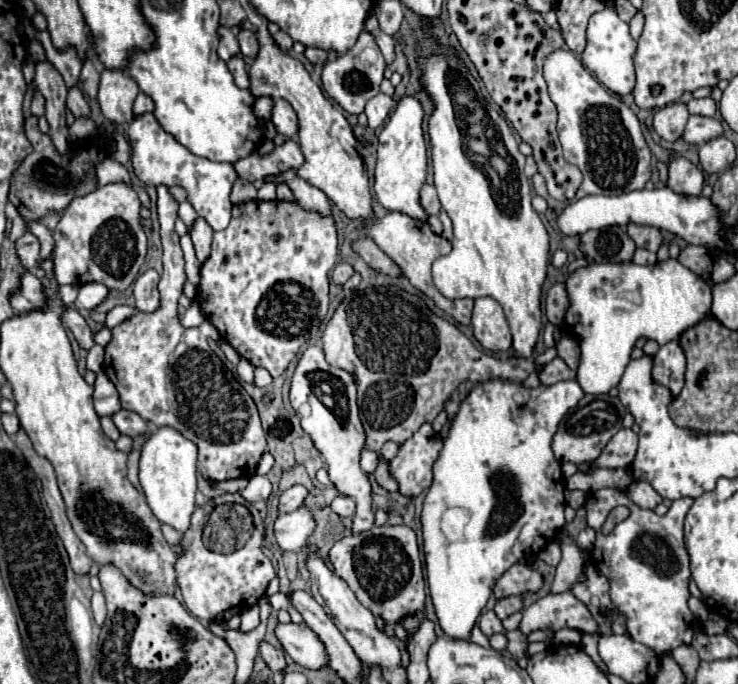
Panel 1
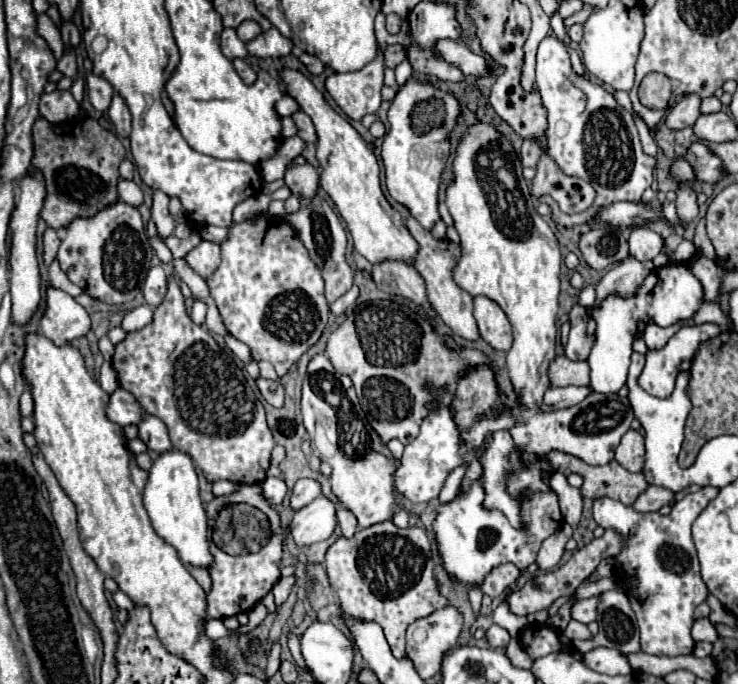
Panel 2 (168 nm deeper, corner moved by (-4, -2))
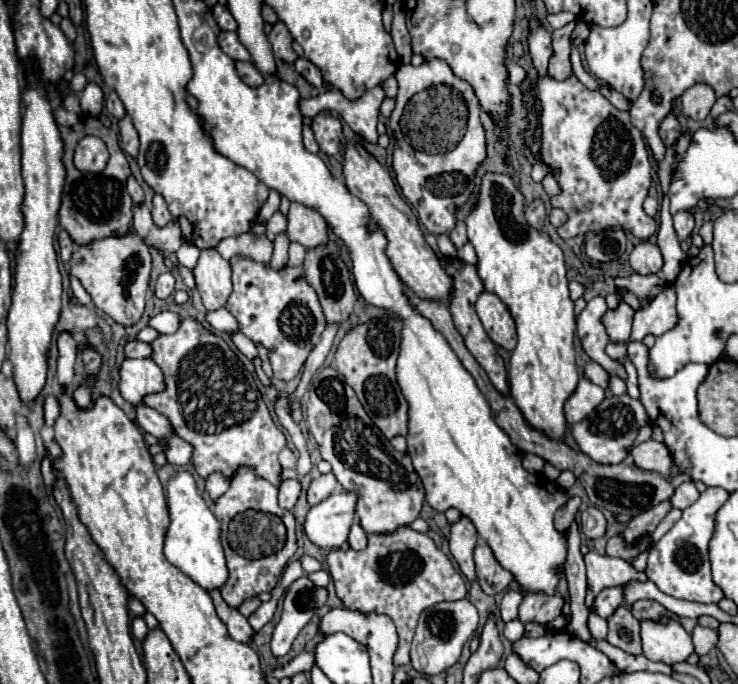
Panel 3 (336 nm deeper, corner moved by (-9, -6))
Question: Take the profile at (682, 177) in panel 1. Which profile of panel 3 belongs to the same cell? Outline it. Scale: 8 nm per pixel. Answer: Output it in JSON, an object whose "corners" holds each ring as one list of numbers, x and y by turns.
{"corners":[[677,212,673,216,673,228,675,228,675,234,677,234,679,242,683,242,691,236,693,226,695,226,695,220,693,220,691,212]]}

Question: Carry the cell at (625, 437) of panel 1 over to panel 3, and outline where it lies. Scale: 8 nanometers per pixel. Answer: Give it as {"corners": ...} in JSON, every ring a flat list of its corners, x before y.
{"corners":[[655,440,641,442,641,444,633,446,631,454,633,454,633,460,635,460,635,464,639,468,661,472,663,476,667,476,673,482,673,486,679,486,681,482,691,480,687,474,671,476,671,462,673,462,673,458,671,458,671,454,669,454,669,450,667,450,667,446,663,442,655,442]]}

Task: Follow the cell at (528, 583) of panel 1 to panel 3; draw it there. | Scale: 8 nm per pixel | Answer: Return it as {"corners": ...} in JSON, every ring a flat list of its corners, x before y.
{"corners":[[487,544,475,546,475,570,477,570,479,586,483,588,485,594,491,594,491,596,499,594,513,582,513,576,495,560]]}

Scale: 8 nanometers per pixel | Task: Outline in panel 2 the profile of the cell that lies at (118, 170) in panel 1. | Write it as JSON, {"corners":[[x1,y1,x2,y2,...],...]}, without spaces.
{"corners":[[120,178,118,180,118,198,128,202,128,204,140,206,142,204,142,190,140,190,140,186,136,182]]}

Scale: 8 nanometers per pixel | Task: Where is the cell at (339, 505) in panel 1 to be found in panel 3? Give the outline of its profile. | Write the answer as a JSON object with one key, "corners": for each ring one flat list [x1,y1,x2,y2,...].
{"corners":[[357,522,351,526,351,532,349,532,349,546,351,546,353,550,363,550,363,548,367,546,367,534,363,532,363,528,361,528]]}

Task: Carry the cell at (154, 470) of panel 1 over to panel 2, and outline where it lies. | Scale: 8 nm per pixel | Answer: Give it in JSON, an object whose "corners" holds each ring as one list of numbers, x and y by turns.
{"corners":[[172,448,154,460,148,472,148,484,144,488,144,508,148,510,158,536,176,548,182,562,190,562,200,568,210,566,212,556,206,542,206,512,198,496,196,468,186,452]]}

